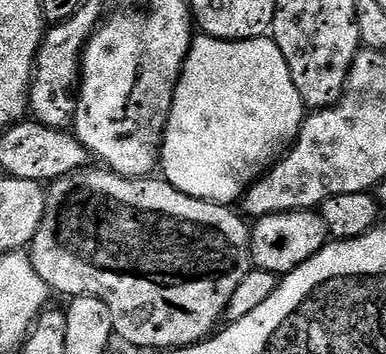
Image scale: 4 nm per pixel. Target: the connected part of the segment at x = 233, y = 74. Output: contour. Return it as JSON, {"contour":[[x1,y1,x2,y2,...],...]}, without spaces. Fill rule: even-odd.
{"contour":[[197,34,193,38,192,47,188,50,188,56,174,93,170,117,164,130,164,143,160,146,159,170,162,172,163,178,167,179,170,185,174,185,174,189,178,189,190,197,210,199,213,203,225,205,235,204,235,199,237,202,244,192,291,148,296,138,300,136,300,126,304,123,305,118,306,108,298,89,294,89,294,77,290,77,290,65,286,65,286,57,282,57,282,49,278,49,278,45,271,37,235,40,211,39,209,35]]}

